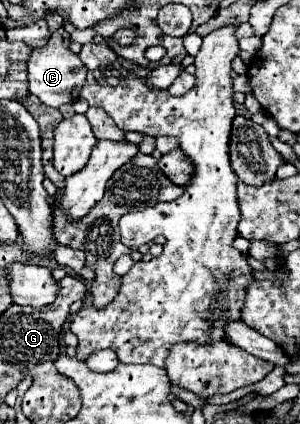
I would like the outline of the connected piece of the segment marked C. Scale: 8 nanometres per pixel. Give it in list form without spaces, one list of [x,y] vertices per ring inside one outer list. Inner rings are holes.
[[[59,31],[51,33],[51,39],[47,45],[33,49],[31,59],[27,63],[27,73],[29,73],[29,91],[31,95],[39,97],[41,103],[49,107],[59,107],[63,103],[71,103],[79,97],[79,91],[85,83],[87,67],[81,63],[81,59],[63,45],[63,37]]]

